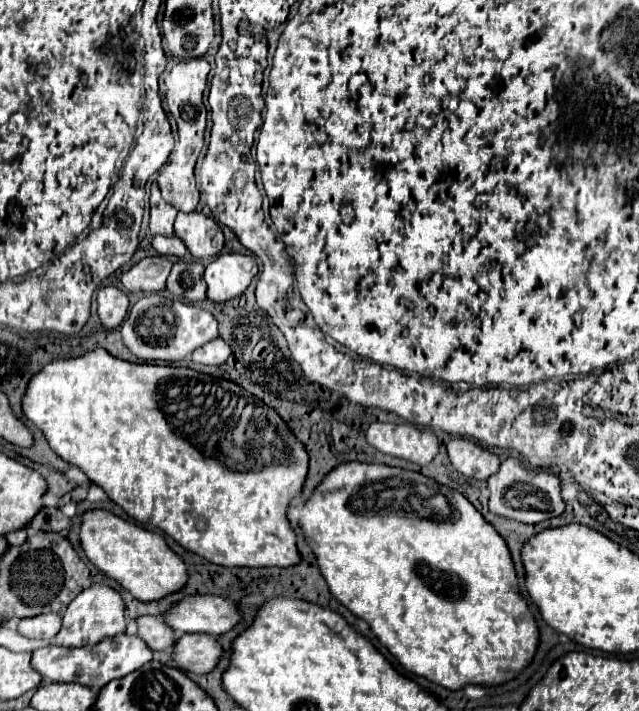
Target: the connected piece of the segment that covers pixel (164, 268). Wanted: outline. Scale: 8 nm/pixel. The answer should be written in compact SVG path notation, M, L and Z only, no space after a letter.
M146 257L128 269L120 281L124 287L134 293L156 293L164 291L168 271L172 269L172 261L168 257Z

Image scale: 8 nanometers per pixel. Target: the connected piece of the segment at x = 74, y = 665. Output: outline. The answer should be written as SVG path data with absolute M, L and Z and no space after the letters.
M134 620L127 624L126 633L116 635L116 639L106 639L92 647L58 647L48 645L42 649L36 649L32 653L32 667L42 675L44 683L50 681L62 681L62 683L80 683L92 689L102 689L112 679L120 679L142 665L146 665L152 659L152 651L148 645L138 637L137 625Z

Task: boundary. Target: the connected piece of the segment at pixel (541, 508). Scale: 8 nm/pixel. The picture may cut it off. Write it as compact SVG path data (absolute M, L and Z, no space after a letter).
M508 457L502 461L498 473L488 479L490 491L490 511L520 523L540 523L558 517L564 511L564 501L560 497L560 479L548 471L530 469L520 459Z

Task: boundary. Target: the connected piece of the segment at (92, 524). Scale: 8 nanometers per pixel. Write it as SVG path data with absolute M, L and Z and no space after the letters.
M92 509L82 513L80 543L86 557L110 579L120 583L140 601L154 601L168 593L176 593L188 579L186 565L166 545L162 535L152 533L140 525L124 521L122 517L106 511Z

